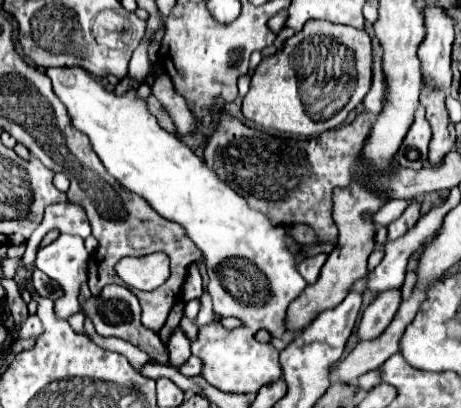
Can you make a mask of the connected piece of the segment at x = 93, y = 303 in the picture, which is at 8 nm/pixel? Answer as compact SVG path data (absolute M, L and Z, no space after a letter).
M105 286L103 292L99 296L91 296L85 304L83 304L83 312L87 312L87 316L93 320L95 324L95 330L101 334L101 336L117 336L117 338L123 338L127 342L131 342L133 346L137 346L139 350L143 350L149 360L157 362L157 364L169 364L169 352L167 352L167 346L161 342L161 338L143 328L141 324L141 306L139 306L139 300L137 296L127 288L127 286Z

